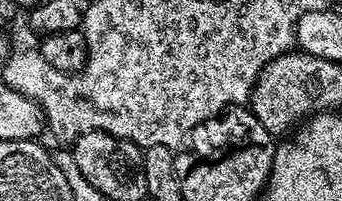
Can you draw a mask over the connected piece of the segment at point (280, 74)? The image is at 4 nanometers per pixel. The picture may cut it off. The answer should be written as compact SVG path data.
M294 48L278 58L272 58L259 72L253 90L249 94L247 106L258 118L259 124L269 130L273 136L281 136L292 131L299 120L318 109L317 58L306 54L300 48Z

